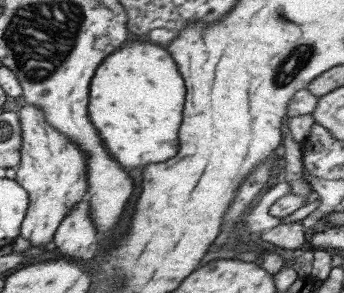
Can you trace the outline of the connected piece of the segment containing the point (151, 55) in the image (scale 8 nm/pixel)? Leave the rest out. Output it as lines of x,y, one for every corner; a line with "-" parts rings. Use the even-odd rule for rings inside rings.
135,41
109,54
89,83
87,115
107,149
122,169
163,162
177,153
185,87
166,48

